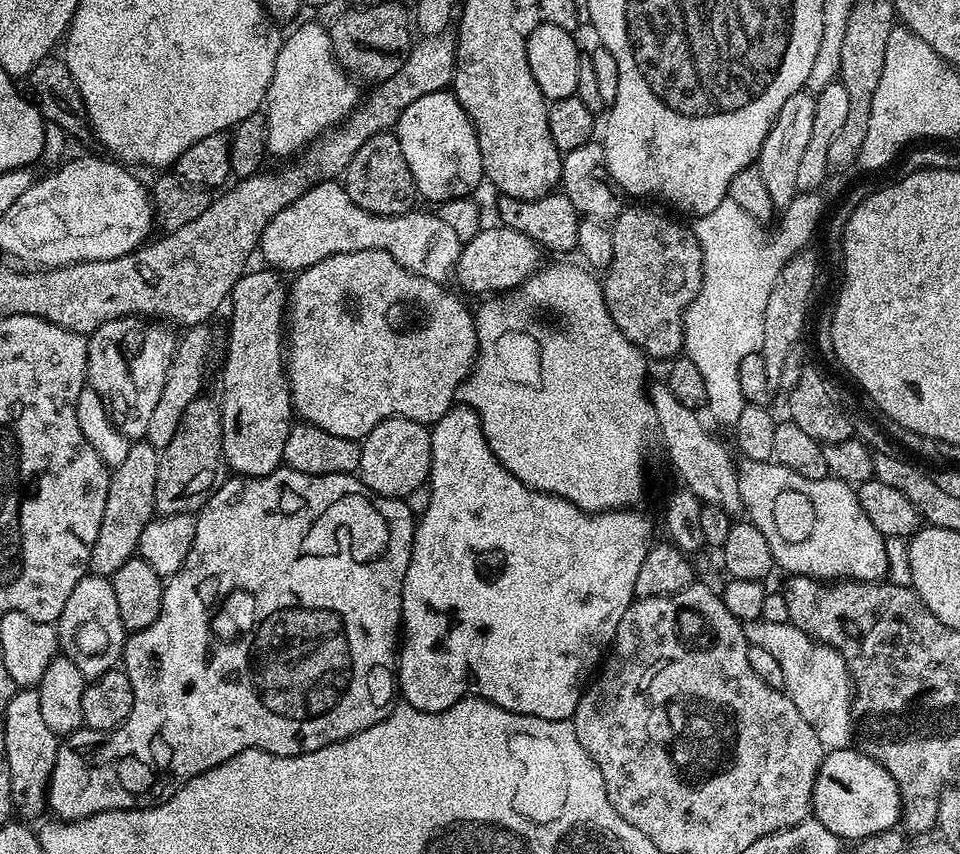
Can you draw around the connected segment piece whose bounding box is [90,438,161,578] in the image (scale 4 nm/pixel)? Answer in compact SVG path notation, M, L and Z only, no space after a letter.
M141 438L132 443L126 462L111 473L112 481L108 487L106 510L102 514L102 526L92 547L91 571L97 576L111 577L127 562L137 555L136 547L142 530L154 519L156 499L154 490L158 482L158 466L161 453L147 439Z

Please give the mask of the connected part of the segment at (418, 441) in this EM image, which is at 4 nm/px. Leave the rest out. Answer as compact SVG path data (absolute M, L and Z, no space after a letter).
M392 417L379 423L360 447L360 479L382 497L403 499L427 483L432 468L432 435L425 424L404 417Z

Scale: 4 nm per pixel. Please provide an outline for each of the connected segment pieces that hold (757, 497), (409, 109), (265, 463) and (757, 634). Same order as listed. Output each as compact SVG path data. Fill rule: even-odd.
M745 459L738 471L744 512L750 523L762 530L766 542L770 542L770 554L777 569L785 568L785 573L813 576L825 582L885 579L888 570L885 537L866 518L853 485L835 478L802 478L775 462Z
M451 91L435 92L426 98L418 98L418 102L410 102L400 115L394 129L398 142L402 146L402 154L406 154L406 162L414 174L417 193L428 200L443 202L467 197L485 179L484 162L480 153L480 143L476 137L476 128L466 114L466 110L456 101Z
M264 270L268 272L245 271L240 281L232 287L230 308L232 304L232 321L228 324L228 353L224 356L224 400L219 401L220 413L222 414L222 444L224 446L224 459L233 473L241 476L265 476L275 472L281 467L284 451L286 450L286 438L290 434L294 423L294 409L292 407L292 391L288 388L288 373L286 371L286 309L288 306L289 285L279 271Z
M753 620L744 624L749 644L762 646L782 666L783 691L798 706L798 714L814 726L818 742L825 750L846 748L854 740L854 685L852 673L840 652L830 646L818 644L793 624L768 624L765 620Z

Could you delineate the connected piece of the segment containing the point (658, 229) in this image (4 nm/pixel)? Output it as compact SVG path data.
M632 206L625 207L611 221L610 227L614 238L614 254L610 266L602 276L604 301L610 310L610 318L614 318L618 330L622 330L630 342L637 344L645 356L657 356L664 361L679 357L684 352L684 309L699 294L704 281L704 255L695 231L691 227L683 228L678 221L671 220L660 212Z

